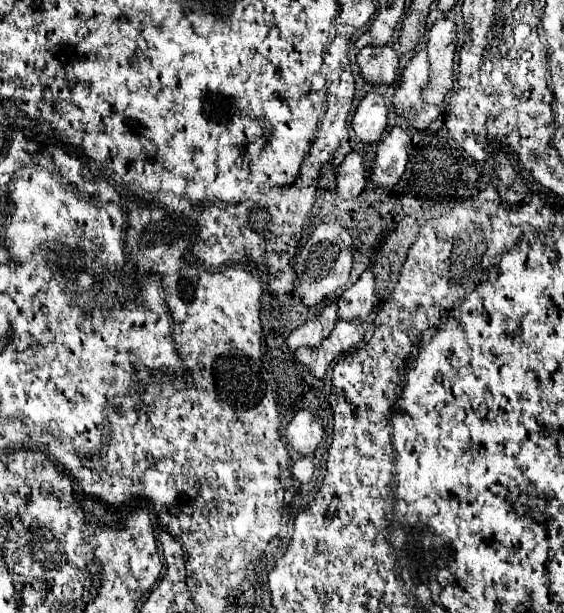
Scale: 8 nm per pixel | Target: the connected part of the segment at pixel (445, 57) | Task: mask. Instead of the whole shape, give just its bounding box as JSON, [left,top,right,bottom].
[424,17,458,105]

